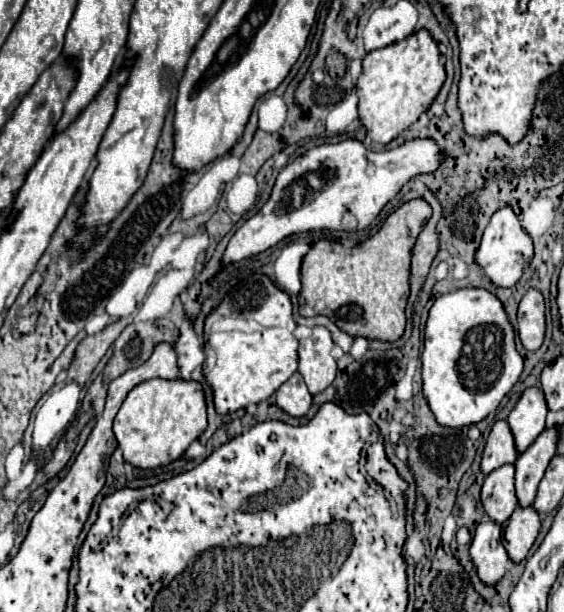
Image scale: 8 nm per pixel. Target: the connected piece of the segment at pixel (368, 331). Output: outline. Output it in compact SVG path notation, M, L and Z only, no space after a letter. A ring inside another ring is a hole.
M411 200L401 204L375 235L355 245L353 250L339 242L315 242L301 264L299 314L323 314L353 338L363 336L383 342L401 338L409 296L409 254L429 214L431 206L425 200Z

